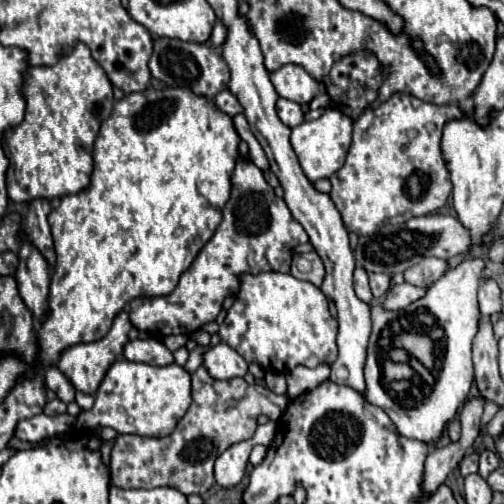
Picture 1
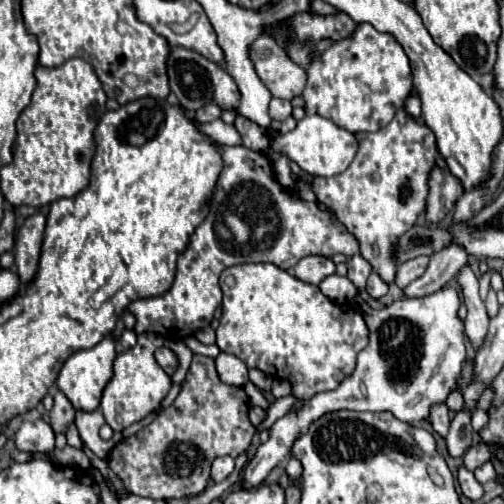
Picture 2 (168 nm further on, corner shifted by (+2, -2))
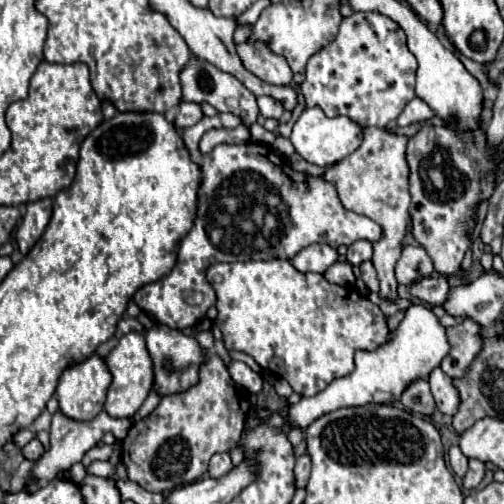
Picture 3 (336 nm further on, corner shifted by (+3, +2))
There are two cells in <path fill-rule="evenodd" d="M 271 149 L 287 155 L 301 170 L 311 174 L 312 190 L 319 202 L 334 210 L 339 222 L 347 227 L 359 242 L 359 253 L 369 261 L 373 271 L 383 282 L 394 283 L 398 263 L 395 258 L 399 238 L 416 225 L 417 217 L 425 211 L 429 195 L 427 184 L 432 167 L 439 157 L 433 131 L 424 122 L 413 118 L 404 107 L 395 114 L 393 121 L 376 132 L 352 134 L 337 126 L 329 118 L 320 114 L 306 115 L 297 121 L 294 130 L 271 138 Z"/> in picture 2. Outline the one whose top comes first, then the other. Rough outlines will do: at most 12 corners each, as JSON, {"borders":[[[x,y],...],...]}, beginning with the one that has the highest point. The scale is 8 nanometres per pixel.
{"borders":[[[404,107],[317,200],[389,285],[426,208],[436,138]],[[320,114],[271,138],[311,176],[345,171],[357,154],[354,134]]]}

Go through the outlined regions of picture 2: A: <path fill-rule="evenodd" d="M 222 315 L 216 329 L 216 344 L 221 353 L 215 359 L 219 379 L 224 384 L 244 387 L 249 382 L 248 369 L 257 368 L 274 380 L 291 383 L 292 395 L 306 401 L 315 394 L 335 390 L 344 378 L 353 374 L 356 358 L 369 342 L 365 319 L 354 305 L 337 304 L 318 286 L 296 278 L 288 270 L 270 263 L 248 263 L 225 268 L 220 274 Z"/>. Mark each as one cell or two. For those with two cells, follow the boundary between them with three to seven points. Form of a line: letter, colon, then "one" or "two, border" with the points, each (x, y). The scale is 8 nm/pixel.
A: two, border (221, 352), (224, 351), (236, 355), (247, 369)

